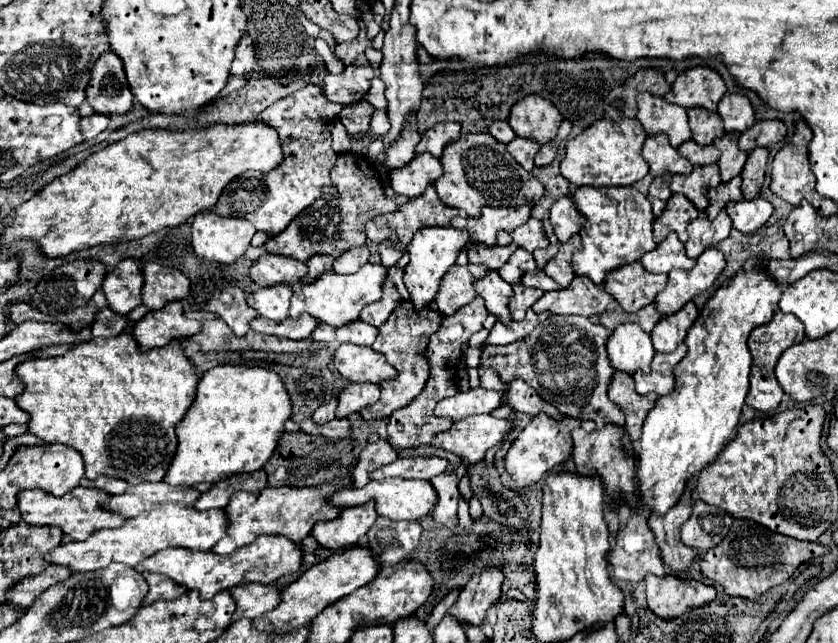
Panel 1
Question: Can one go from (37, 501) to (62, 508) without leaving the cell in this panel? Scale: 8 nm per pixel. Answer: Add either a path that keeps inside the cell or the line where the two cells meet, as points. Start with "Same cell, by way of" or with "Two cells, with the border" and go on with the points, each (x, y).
Same cell, by way of (51, 504)

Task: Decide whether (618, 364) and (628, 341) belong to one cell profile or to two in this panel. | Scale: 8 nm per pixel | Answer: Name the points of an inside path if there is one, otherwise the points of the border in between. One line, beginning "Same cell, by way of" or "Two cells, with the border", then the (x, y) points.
Same cell, by way of (622, 359)

